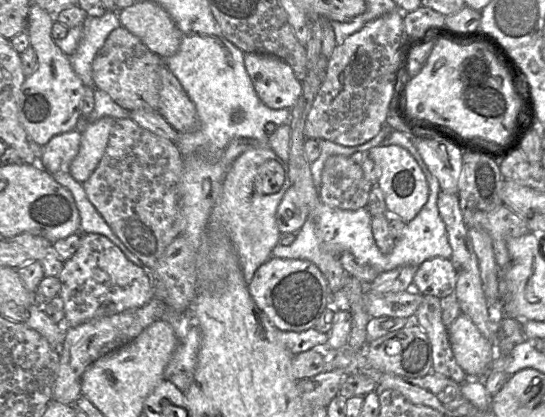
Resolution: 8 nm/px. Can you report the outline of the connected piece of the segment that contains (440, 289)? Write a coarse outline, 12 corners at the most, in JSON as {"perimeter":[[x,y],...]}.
{"perimeter":[[450,259],[417,267],[412,289],[439,299],[454,295]]}

